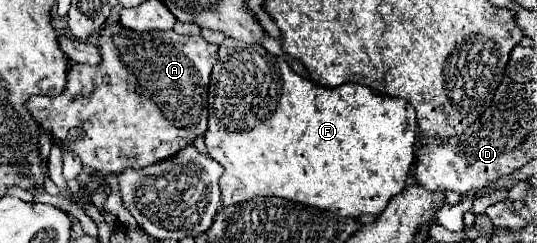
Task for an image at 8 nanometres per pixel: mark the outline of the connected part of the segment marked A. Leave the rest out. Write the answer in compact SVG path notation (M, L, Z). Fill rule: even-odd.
M112 22L100 34L100 52L100 66L76 64L70 68L64 94L28 100L28 110L36 122L50 130L58 142L74 150L86 166L100 174L120 174L126 168L142 170L176 156L180 150L194 144L198 136L206 134L208 84L210 70L218 60L218 46L208 44L202 36L178 36L174 30L140 34Z

